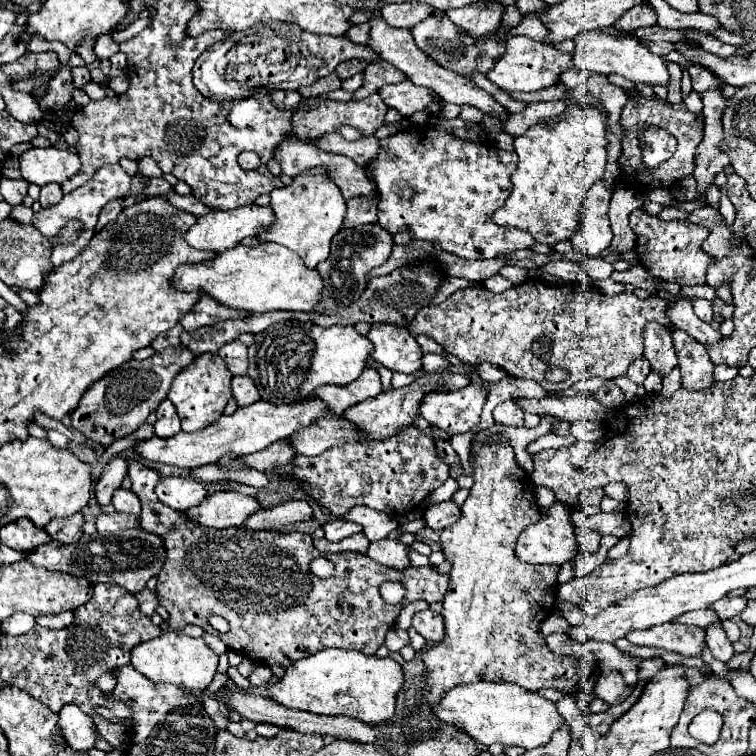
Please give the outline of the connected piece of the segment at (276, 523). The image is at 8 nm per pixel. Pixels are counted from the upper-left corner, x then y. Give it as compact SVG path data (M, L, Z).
M292 500L278 504L274 508L260 508L254 512L248 522L244 524L246 528L256 528L256 530L280 530L288 524L294 522L308 522L314 518L314 512L306 500Z

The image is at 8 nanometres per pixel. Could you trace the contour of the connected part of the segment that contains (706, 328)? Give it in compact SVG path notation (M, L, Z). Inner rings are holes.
M674 298L674 302L668 308L668 320L674 328L688 332L692 338L702 342L704 346L712 346L712 344L720 342L720 338L722 338L722 334L718 330L714 330L710 324L702 322L694 314L688 298Z

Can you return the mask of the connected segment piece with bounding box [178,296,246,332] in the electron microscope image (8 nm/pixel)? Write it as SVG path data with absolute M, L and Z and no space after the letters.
M200 296L200 300L194 304L194 308L190 312L186 312L178 320L178 324L186 332L192 332L192 330L198 330L202 326L210 326L210 324L230 320L230 318L246 318L246 312L224 308L216 300L212 300L210 296Z

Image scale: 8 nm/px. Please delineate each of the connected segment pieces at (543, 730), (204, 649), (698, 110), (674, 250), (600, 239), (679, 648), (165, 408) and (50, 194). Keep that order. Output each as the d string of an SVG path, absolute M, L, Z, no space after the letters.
M472 682L460 684L448 690L440 702L432 708L434 716L446 724L462 728L470 738L490 746L502 742L506 746L520 746L524 750L548 744L552 734L560 728L562 716L558 714L554 702L542 698L536 692L524 690L518 684L504 682Z
M164 628L164 632L158 638L152 638L132 648L130 656L132 666L140 670L146 678L154 682L168 682L174 686L186 686L196 690L208 688L218 668L218 656L204 644L202 638L190 638L182 630L168 630L168 628Z
M692 91L690 94L683 98L684 103L686 104L688 110L694 112L695 114L702 114L703 103L702 97L696 91Z
M644 210L632 212L630 226L638 234L636 256L652 276L664 282L676 282L680 286L706 284L706 268L712 262L712 258L702 250L702 242L710 234L708 228L690 224L688 220L664 222L656 216L648 216Z
M598 180L590 190L582 204L584 224L572 238L574 250L584 252L584 256L600 256L612 242L612 230L608 220L608 206L616 186L610 186Z
M666 622L660 626L652 626L648 630L630 632L628 640L638 646L672 650L672 652L678 652L680 656L700 656L706 646L702 628L676 624L676 622Z
M164 400L156 408L156 418L158 418L154 424L156 436L168 438L168 436L174 436L176 432L180 432L180 418L176 414L176 408L172 404L168 404L168 400Z
M50 183L40 188L40 204L42 204L44 208L58 204L62 197L63 192L59 184Z

